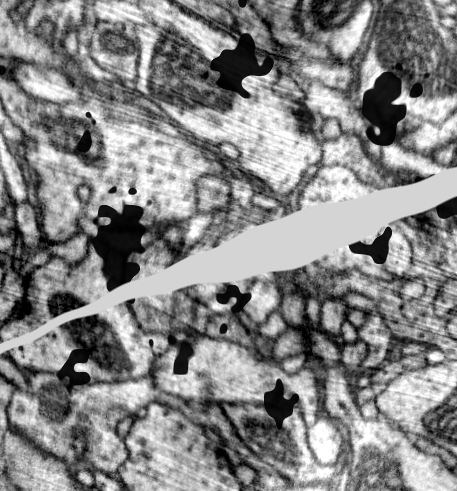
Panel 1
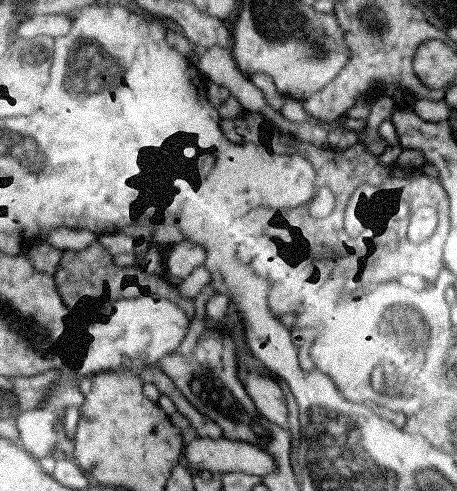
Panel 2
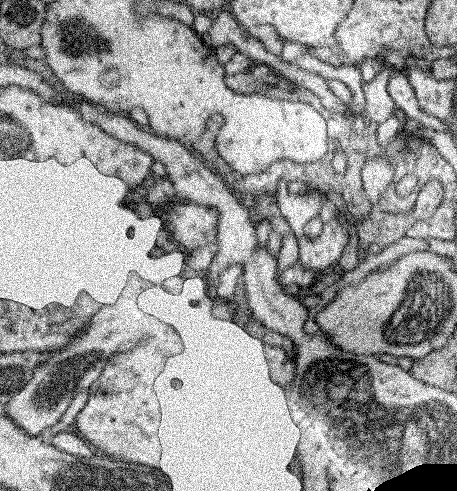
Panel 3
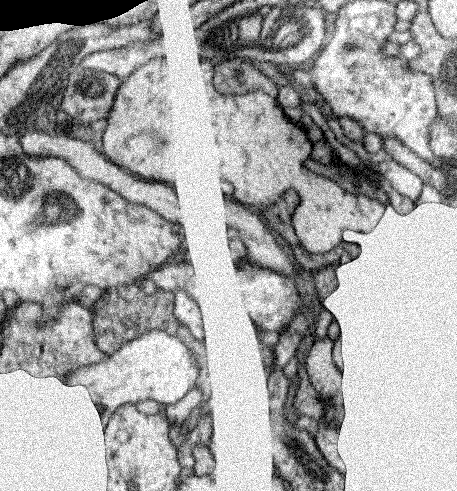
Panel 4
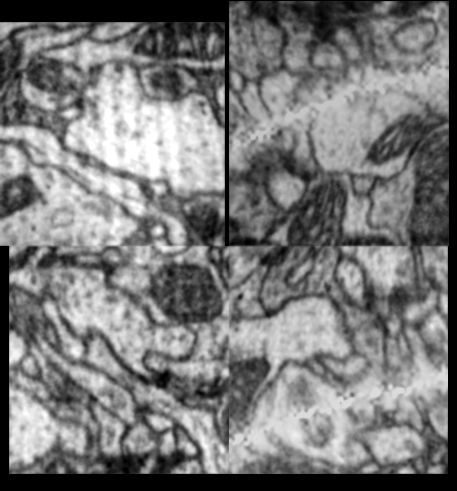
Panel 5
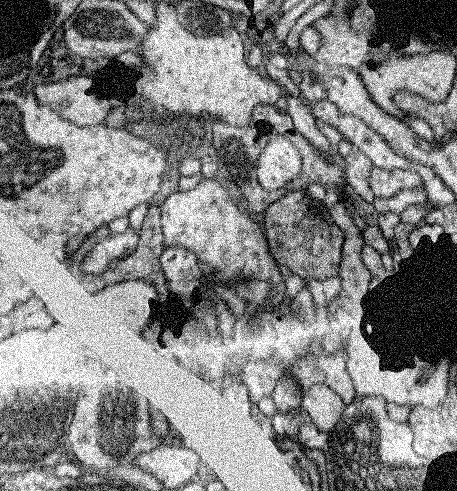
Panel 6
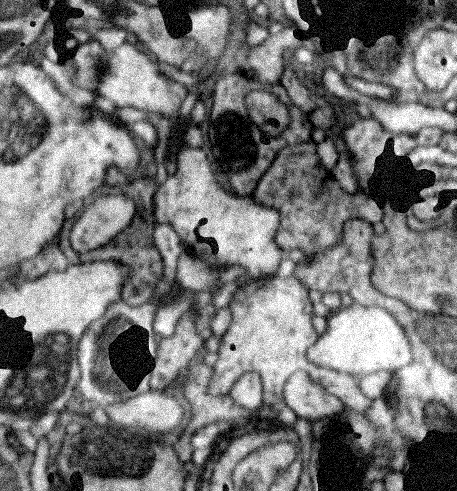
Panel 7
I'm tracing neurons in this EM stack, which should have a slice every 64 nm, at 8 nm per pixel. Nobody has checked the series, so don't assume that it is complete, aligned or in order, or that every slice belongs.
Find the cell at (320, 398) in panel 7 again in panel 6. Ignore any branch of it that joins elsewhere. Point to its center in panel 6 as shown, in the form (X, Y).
(322, 406)

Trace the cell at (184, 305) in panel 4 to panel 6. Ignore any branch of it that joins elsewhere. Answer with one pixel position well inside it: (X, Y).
(186, 279)

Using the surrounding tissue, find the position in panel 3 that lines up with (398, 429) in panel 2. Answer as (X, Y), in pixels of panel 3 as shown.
(408, 372)

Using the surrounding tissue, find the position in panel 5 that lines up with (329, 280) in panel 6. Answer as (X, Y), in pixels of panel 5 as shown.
(275, 82)

